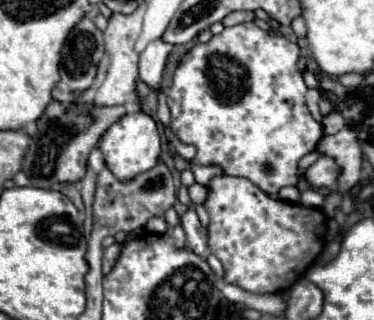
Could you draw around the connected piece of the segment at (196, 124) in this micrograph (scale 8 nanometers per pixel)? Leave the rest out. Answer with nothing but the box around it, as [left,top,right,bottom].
[166,23,322,193]

